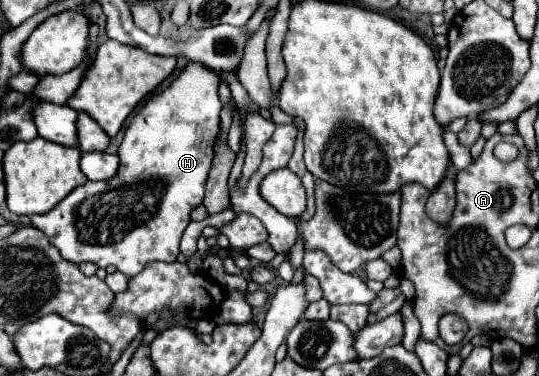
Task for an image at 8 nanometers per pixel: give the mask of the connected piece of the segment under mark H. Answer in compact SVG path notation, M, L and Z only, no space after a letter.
M194 61L188 63L186 69L184 69L164 91L160 91L158 95L150 97L150 99L146 101L146 105L134 115L130 127L126 129L124 141L122 141L122 145L120 145L120 151L118 151L118 155L120 155L120 169L118 169L118 173L116 173L112 179L108 179L108 181L98 181L98 183L88 181L88 183L84 183L82 187L74 189L74 191L72 191L66 199L62 199L52 211L48 211L48 213L44 213L44 215L32 215L32 217L30 217L30 219L32 219L32 225L46 233L46 237L50 239L50 243L60 251L60 255L62 255L66 261L76 263L76 265L80 265L80 263L84 263L84 261L90 261L90 263L94 263L94 265L98 265L98 267L102 267L102 269L106 269L106 267L112 265L112 267L116 267L118 271L122 271L124 275L128 275L128 277L138 275L148 263L154 263L154 261L174 263L174 261L176 261L176 257L178 257L178 253L180 253L180 251L178 251L178 243L180 243L182 231L184 231L186 225L192 221L192 219L190 219L190 213L192 213L192 209L196 209L196 207L202 203L202 199L204 199L204 185L206 185L206 177L208 177L208 171L210 171L210 165L212 165L212 153L214 153L212 145L214 145L214 141L216 141L216 137L218 137L218 129L220 129L220 119L218 119L218 115L220 115L220 111L222 111L222 103L220 103L220 99L218 99L218 83L220 83L220 77L218 77L216 73L212 73L210 69L206 69L206 67L200 65L200 63L194 63Z

